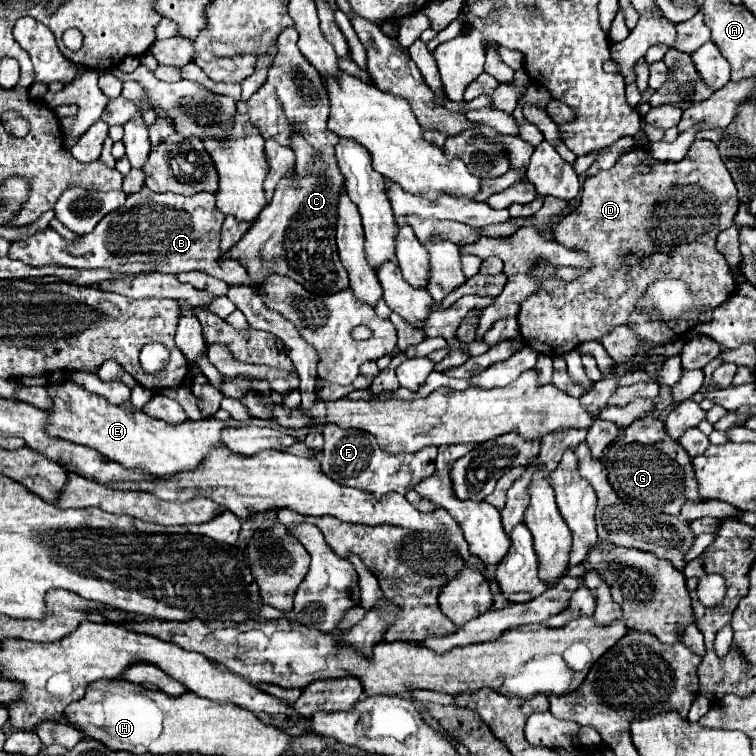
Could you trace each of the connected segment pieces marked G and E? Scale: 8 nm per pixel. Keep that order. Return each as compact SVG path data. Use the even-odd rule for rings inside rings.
M657 417L637 419L624 429L617 441L605 449L603 463L609 473L609 483L629 505L643 505L657 513L679 515L683 503L701 501L691 457L677 441L665 435L665 423Z
M73 381L53 383L47 385L45 389L53 401L53 407L47 409L49 413L47 433L51 437L91 447L109 461L115 461L133 471L137 469L149 475L167 477L181 469L197 467L205 459L207 451L211 451L211 447L223 445L221 441L223 421L219 419L185 421L171 425L159 419L151 419L143 411L133 411L131 401L113 405L105 397L93 395Z

